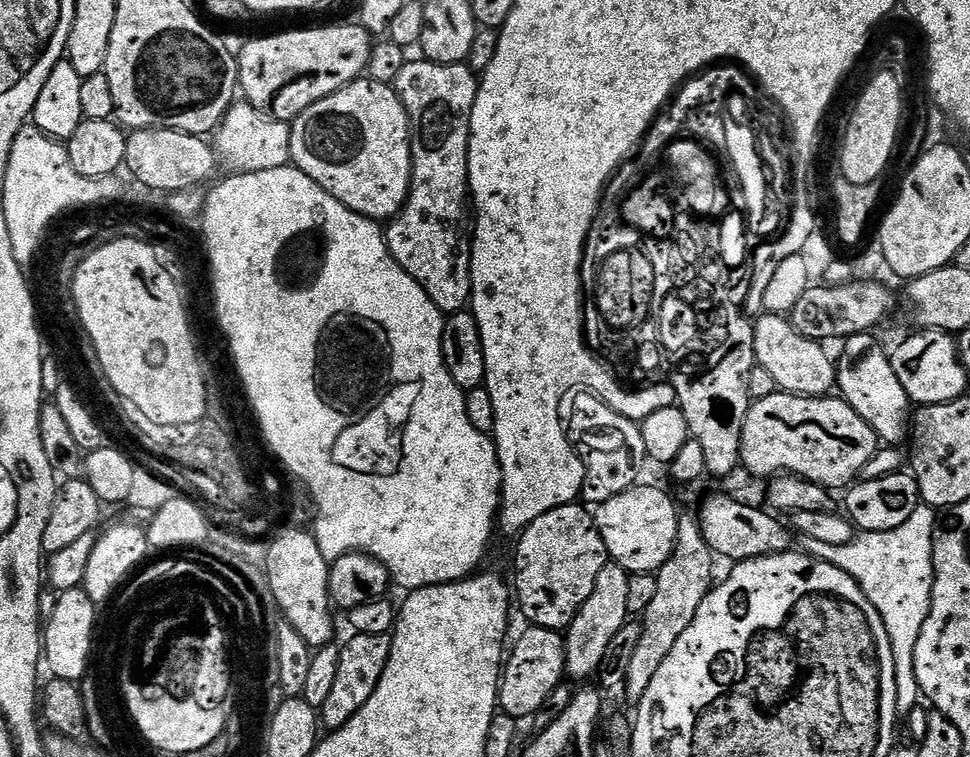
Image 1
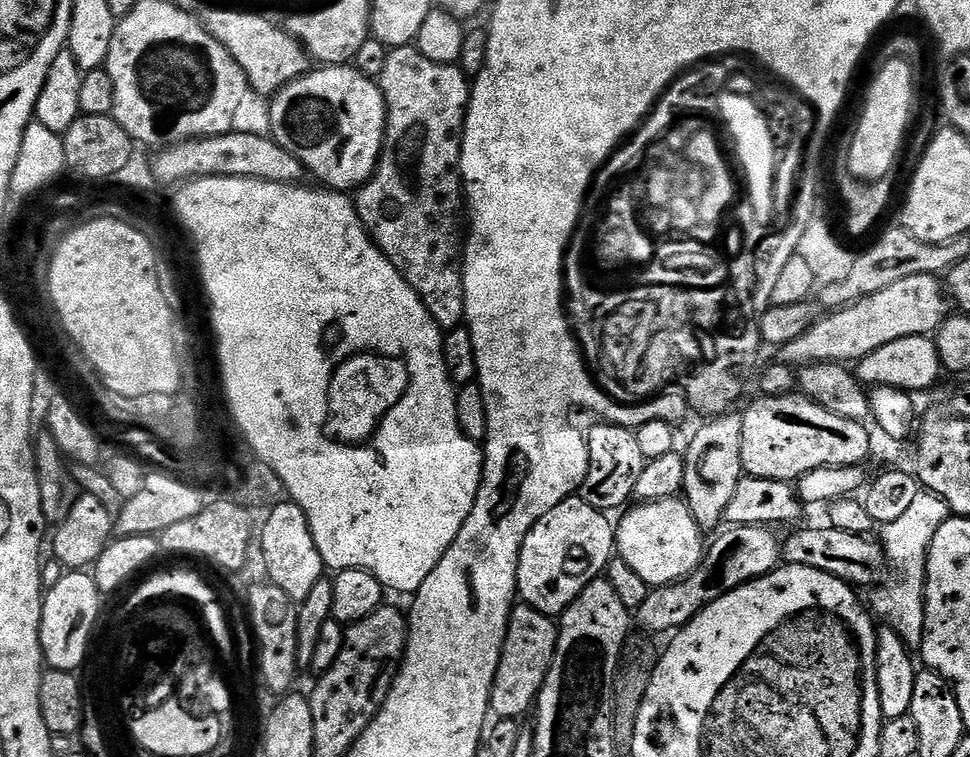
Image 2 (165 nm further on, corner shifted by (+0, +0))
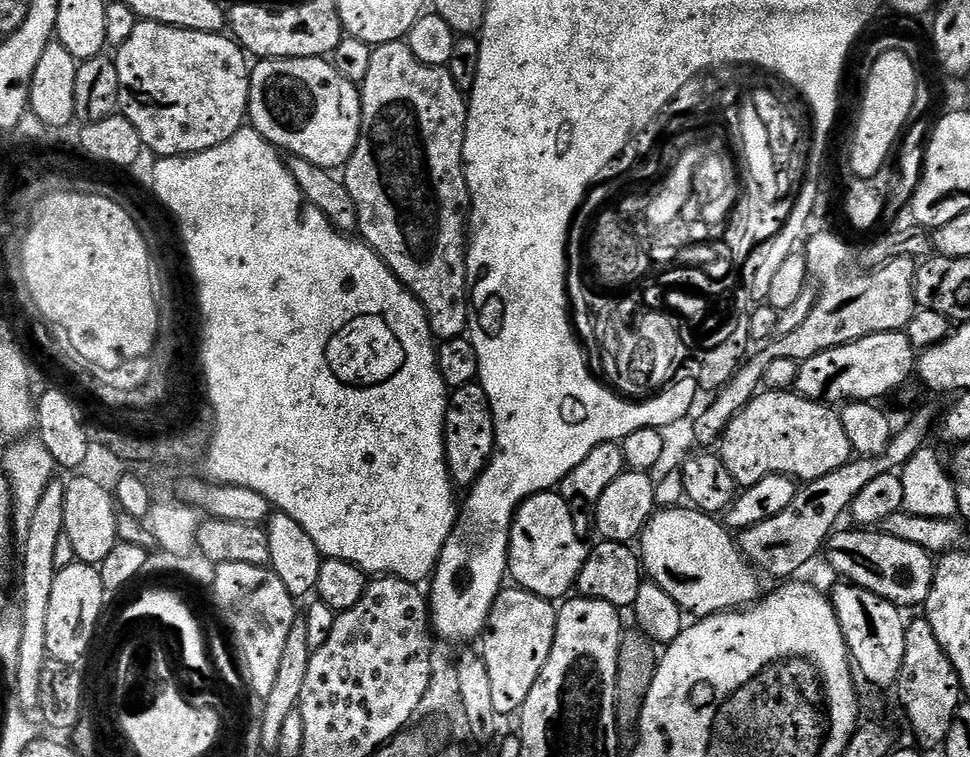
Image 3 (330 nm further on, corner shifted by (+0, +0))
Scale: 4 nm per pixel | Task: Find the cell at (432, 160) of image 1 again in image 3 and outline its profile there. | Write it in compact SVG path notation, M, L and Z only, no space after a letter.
M395 40L389 44L377 44L372 49L370 66L366 70L366 78L358 86L360 105L362 106L362 122L358 146L354 146L354 154L342 169L342 179L346 190L350 190L350 198L354 198L354 206L358 210L358 232L363 243L382 258L382 262L411 292L413 298L424 307L428 315L428 325L433 337L443 342L465 335L468 331L468 261L466 259L466 225L470 220L470 201L468 183L464 177L464 139L466 138L466 122L468 121L468 102L465 93L454 86L454 78L450 78L447 67L435 68L426 66L414 58L407 43Z

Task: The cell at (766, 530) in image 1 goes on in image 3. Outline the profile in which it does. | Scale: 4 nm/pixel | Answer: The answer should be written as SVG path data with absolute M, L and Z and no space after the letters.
M879 530L840 531L829 536L826 557L841 581L872 591L901 610L919 609L927 602L936 573L932 553Z

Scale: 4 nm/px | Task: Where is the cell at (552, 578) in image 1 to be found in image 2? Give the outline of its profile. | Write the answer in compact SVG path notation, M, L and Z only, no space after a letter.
M573 494L567 500L558 502L545 516L526 534L522 542L522 550L518 558L518 574L516 575L516 591L519 599L527 607L538 610L544 616L559 618L582 594L582 590L590 581L597 579L613 560L616 550L616 530L613 521L608 521L605 513L594 506L582 502L579 495Z

